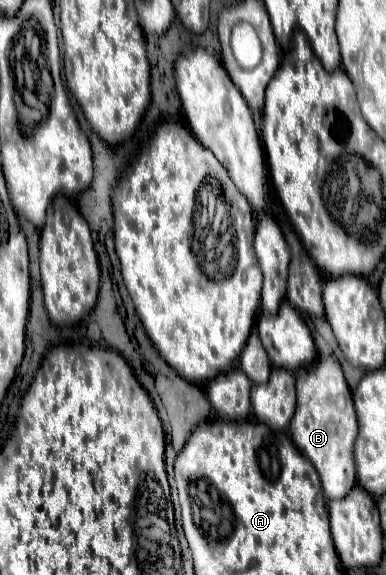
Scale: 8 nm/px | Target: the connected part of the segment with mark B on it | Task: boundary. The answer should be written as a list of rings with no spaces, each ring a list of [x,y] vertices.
[[[332,356],[318,358],[310,372],[296,374],[296,390],[298,406],[290,424],[292,440],[318,470],[324,496],[328,500],[340,500],[346,496],[346,492],[350,492],[350,488],[356,486],[354,458],[350,448],[354,446],[354,436],[358,434],[352,394],[344,380],[340,364]]]

